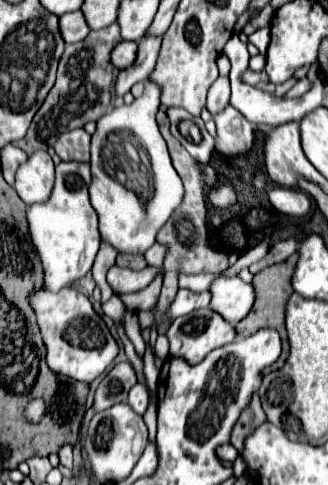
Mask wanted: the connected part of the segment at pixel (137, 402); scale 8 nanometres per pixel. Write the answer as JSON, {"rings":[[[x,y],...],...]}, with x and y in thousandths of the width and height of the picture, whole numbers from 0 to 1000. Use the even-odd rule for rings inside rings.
{"rings":[[[415,790],[415,794],[396,802],[390,835],[396,835],[421,856],[439,856],[445,835],[451,835],[451,806],[445,806],[445,798],[439,798],[439,794]]]}

